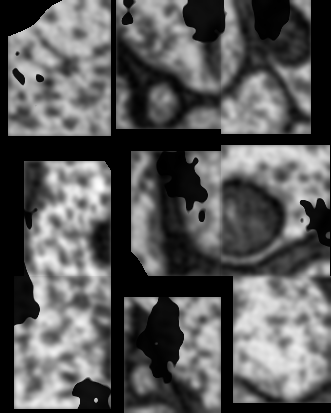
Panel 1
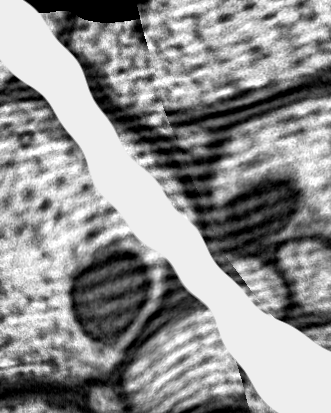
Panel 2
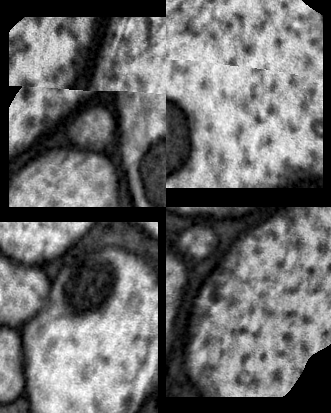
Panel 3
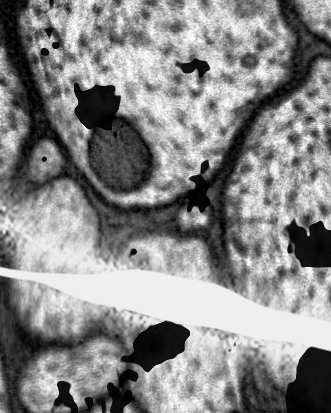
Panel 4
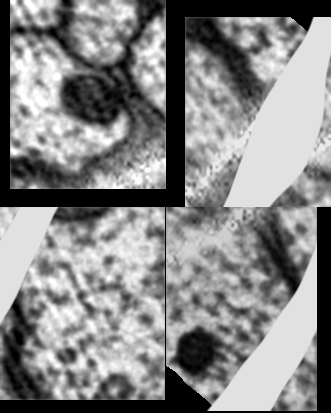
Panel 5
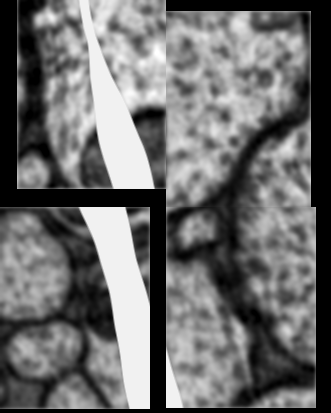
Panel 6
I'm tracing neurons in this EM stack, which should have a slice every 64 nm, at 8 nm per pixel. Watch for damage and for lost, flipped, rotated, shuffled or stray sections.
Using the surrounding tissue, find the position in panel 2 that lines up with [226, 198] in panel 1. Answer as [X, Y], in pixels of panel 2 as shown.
[82, 297]

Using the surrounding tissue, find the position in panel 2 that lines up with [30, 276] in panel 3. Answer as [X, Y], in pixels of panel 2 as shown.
[288, 262]

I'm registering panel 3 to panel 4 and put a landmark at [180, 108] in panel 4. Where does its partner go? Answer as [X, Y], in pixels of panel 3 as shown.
[241, 125]

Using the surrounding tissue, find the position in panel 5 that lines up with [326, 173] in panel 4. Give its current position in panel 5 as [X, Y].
[189, 310]

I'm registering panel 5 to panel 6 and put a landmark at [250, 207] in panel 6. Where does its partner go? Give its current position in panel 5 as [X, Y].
[244, 236]

